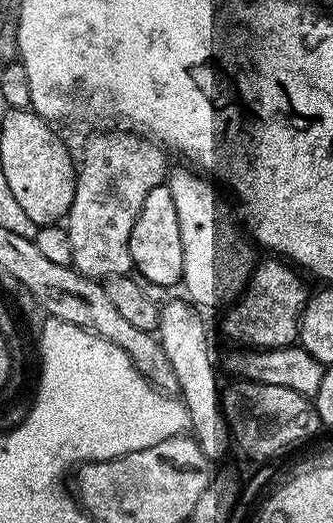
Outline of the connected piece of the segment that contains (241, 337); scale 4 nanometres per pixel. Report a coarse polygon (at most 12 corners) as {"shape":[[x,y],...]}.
{"shape":[[281,257],[252,268],[221,331],[245,349],[299,339],[311,298]]}

